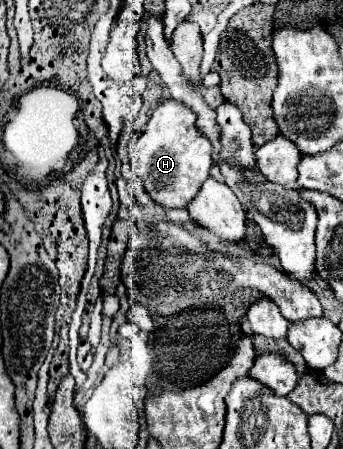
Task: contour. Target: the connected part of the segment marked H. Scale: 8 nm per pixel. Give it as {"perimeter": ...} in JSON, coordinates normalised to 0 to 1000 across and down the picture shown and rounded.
{"perimeter":[[[507,218],[466,223],[420,294],[379,325],[379,374],[414,396],[437,441],[472,463],[542,463],[612,392],[612,370],[618,321],[571,281],[571,249]]]}

